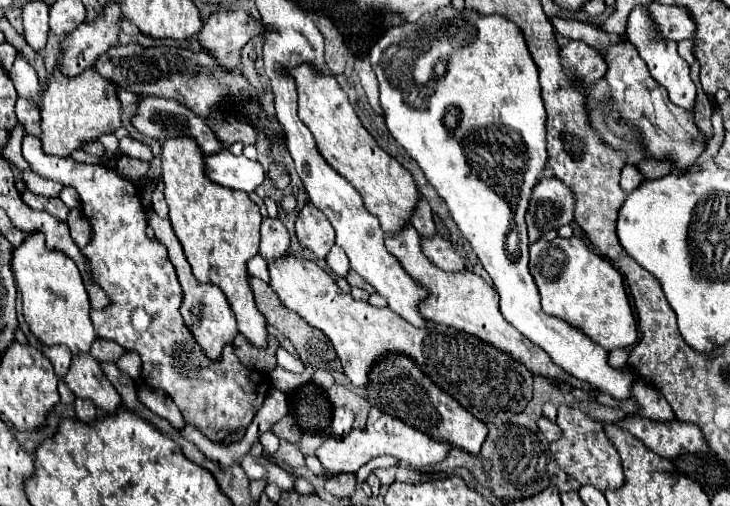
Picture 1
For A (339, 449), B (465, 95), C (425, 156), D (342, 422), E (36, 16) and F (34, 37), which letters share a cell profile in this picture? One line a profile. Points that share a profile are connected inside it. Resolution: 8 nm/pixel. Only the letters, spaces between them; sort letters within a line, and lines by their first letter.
A
B C
D
E F

